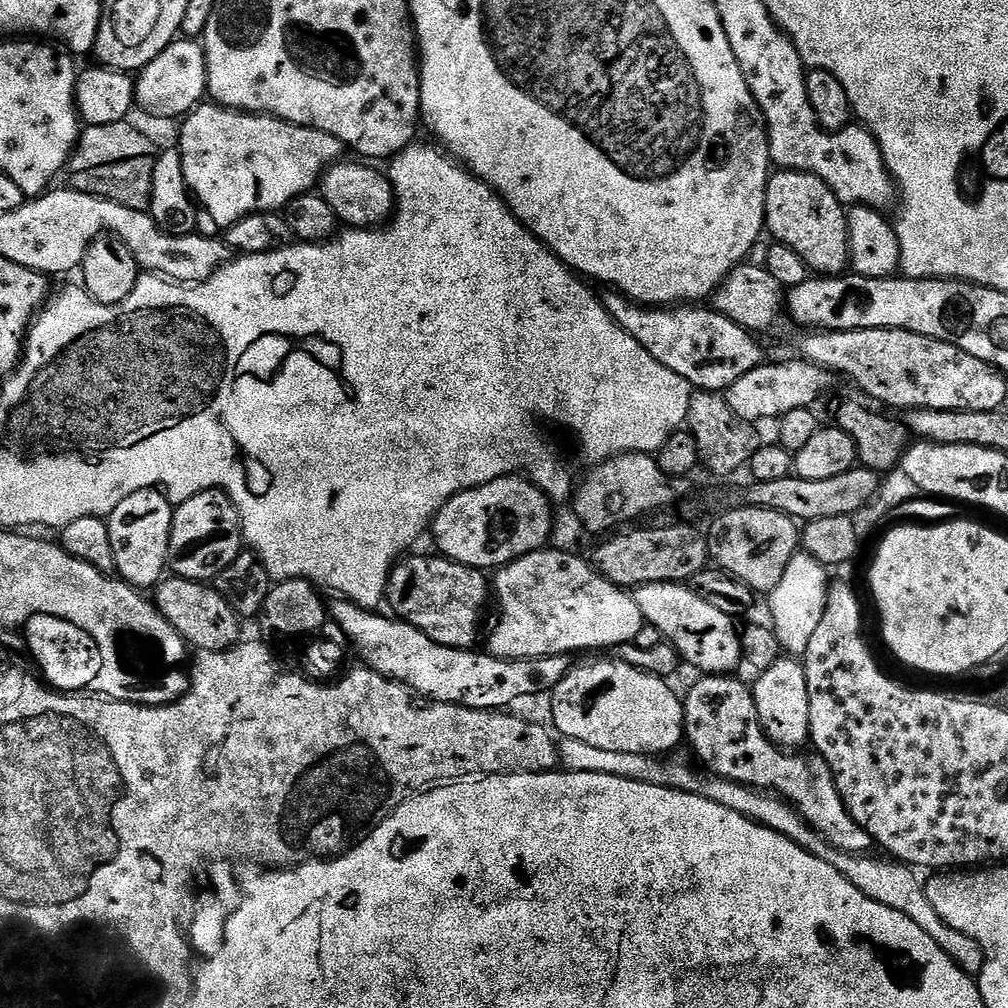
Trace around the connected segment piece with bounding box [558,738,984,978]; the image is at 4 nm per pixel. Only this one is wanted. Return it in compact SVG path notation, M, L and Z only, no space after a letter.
M563 738L558 744L558 764L565 772L610 774L618 778L637 780L643 784L673 788L679 792L692 792L696 796L704 796L710 802L718 802L718 806L726 806L726 810L734 810L734 814L742 814L747 820L753 820L755 824L760 824L764 828L769 828L786 838L790 838L790 842L802 846L802 850L806 850L810 854L822 858L822 862L834 866L834 870L838 870L838 874L842 874L842 878L846 878L851 884L858 886L858 890L862 890L862 894L866 894L866 898L874 898L874 902L882 902L882 906L890 906L890 910L898 910L902 914L906 914L906 918L910 918L910 922L918 922L918 926L922 926L922 930L926 930L926 934L930 934L930 938L934 938L934 942L938 942L938 946L942 946L942 950L946 950L949 958L966 975L973 978L979 977L984 965L984 956L980 953L978 942L974 938L966 938L962 934L958 934L958 930L946 926L946 922L942 922L942 918L938 918L938 910L934 910L934 906L930 906L930 898L926 898L922 880L916 877L919 875L909 865L901 864L891 858L875 860L875 855L872 854L862 856L846 854L835 848L833 844L827 844L779 796L758 788L748 788L744 784L724 780L721 776L707 776L703 771L700 771L701 773L695 772L688 764L664 762L666 761L656 759L653 756L627 756L626 754L618 754L614 750L598 750L598 746L589 746L587 742L578 742L578 738Z

